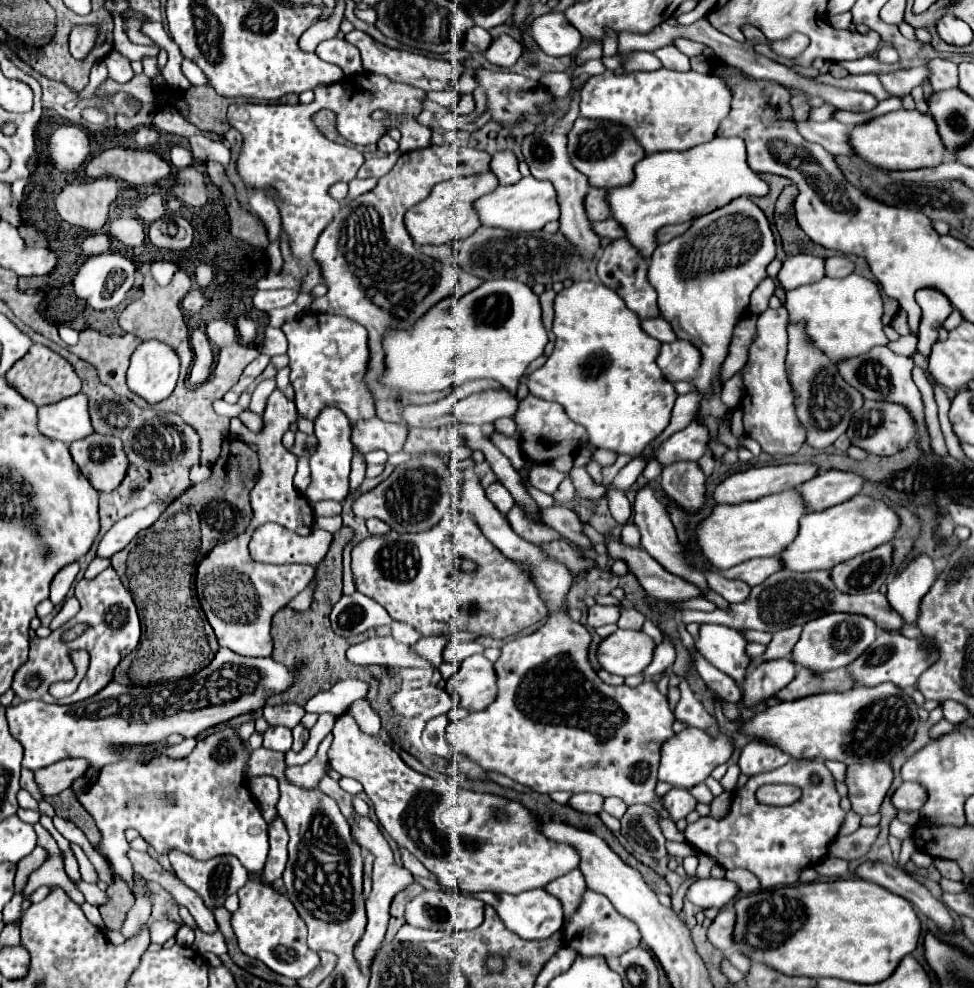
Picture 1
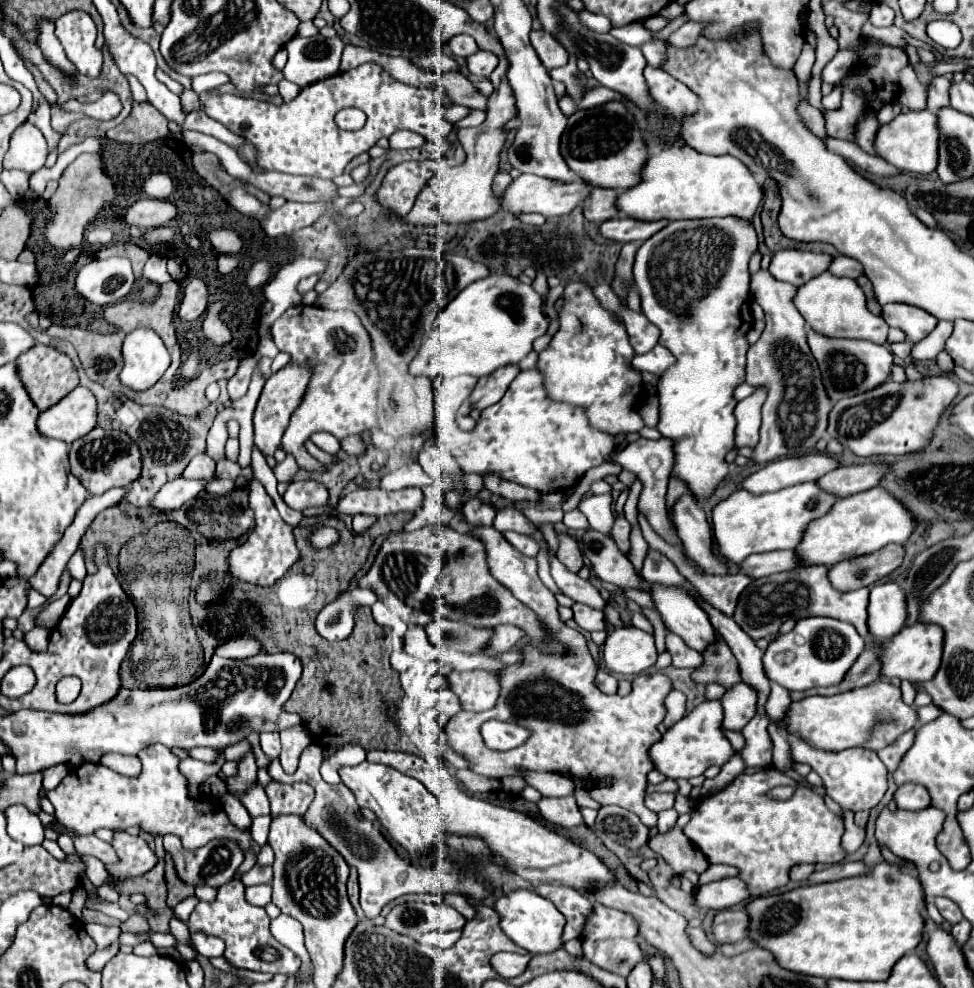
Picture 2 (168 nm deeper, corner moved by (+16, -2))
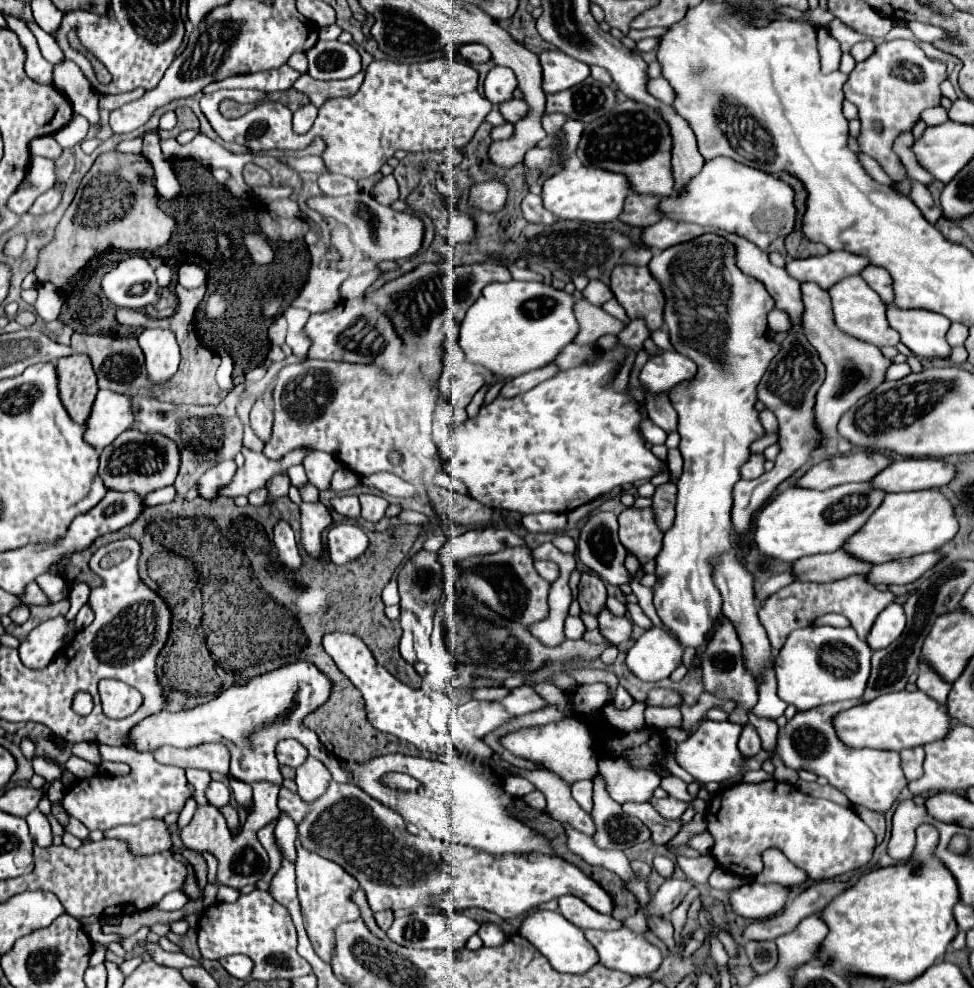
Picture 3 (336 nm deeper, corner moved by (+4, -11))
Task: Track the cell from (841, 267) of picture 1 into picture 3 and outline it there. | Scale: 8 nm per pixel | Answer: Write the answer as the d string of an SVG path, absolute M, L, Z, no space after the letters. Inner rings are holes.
M868 266L868 268L864 268L864 272L862 272L860 276L866 280L866 284L868 284L874 292L878 292L878 296L884 300L884 304L888 304L888 306L892 304L892 300L894 300L892 276L888 274L886 268Z

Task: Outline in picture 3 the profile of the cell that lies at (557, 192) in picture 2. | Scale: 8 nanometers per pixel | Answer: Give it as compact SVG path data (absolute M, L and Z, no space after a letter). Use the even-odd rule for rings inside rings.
M580 166L576 170L562 168L558 174L550 176L542 188L544 206L552 214L564 220L580 222L614 222L622 214L624 200L630 194L630 182L624 174L610 172L598 166Z

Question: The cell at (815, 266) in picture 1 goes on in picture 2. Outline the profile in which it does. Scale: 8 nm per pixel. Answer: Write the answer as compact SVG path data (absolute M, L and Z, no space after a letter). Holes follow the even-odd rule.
M786 249L772 257L768 271L772 273L774 279L800 287L806 281L810 281L812 277L824 273L828 269L830 261L832 261L832 257L824 255L824 253Z

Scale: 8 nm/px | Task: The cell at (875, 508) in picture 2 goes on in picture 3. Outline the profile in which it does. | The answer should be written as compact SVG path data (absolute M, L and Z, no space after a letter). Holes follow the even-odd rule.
M918 490L918 492L898 492L888 494L882 506L870 516L870 520L860 528L844 548L856 552L862 560L872 560L872 564L884 564L898 558L910 558L924 552L934 552L958 534L958 518L948 496L940 490Z

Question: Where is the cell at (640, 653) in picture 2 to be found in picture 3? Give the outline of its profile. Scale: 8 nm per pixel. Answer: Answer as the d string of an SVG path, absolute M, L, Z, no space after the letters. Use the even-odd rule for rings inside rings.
M664 628L646 630L628 650L628 668L646 682L668 678L682 664L684 646Z

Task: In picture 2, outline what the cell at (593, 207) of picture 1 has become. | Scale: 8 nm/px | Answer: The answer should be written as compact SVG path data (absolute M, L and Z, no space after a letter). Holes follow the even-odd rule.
M592 187L590 195L582 203L582 213L586 221L596 221L604 223L606 219L618 217L618 211L614 209L614 199L618 191L616 189L602 189L602 187Z

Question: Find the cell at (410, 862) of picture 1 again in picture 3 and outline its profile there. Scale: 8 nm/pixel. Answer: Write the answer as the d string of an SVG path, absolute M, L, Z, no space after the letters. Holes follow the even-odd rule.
M482 924L478 936L484 940L484 946L502 946L506 942L506 934L496 924Z

